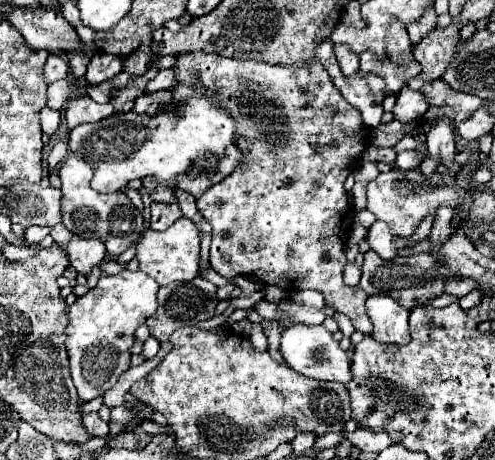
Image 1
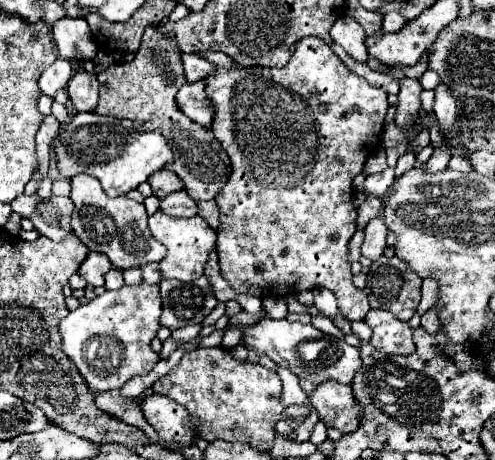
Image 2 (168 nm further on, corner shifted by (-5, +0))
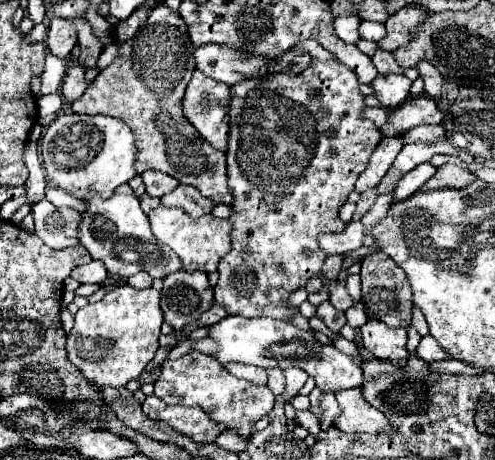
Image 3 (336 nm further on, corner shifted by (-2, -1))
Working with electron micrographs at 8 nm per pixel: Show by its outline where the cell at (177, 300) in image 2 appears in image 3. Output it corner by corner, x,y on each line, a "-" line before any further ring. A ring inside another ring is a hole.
177,271
163,279
161,309
173,331
195,323
213,303
213,289
205,273

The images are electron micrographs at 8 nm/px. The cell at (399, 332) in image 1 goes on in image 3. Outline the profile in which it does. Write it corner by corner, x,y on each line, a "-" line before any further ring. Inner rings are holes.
369,319
361,329
361,343
363,347
377,359
391,361
395,365
405,365
407,363
407,331
403,327
399,329
389,329
383,321
379,319

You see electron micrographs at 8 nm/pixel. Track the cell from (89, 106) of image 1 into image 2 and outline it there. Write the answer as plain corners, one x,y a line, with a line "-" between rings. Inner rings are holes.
76,72
68,82
68,96
78,112
92,112
98,104
99,81
96,74

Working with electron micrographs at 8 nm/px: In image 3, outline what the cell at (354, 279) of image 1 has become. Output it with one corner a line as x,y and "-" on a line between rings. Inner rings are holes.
349,275
347,277
347,291
355,301
361,299
361,279
359,279
359,275

